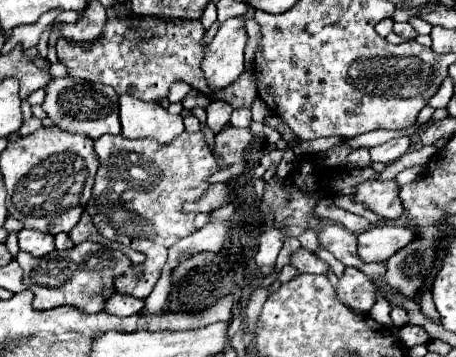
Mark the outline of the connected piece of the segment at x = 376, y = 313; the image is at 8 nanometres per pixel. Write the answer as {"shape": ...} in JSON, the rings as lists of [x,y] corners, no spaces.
{"shape":[[[379,297],[376,305],[369,311],[369,315],[372,315],[378,323],[382,323],[385,327],[390,327],[390,311],[390,302],[383,297]]]}

